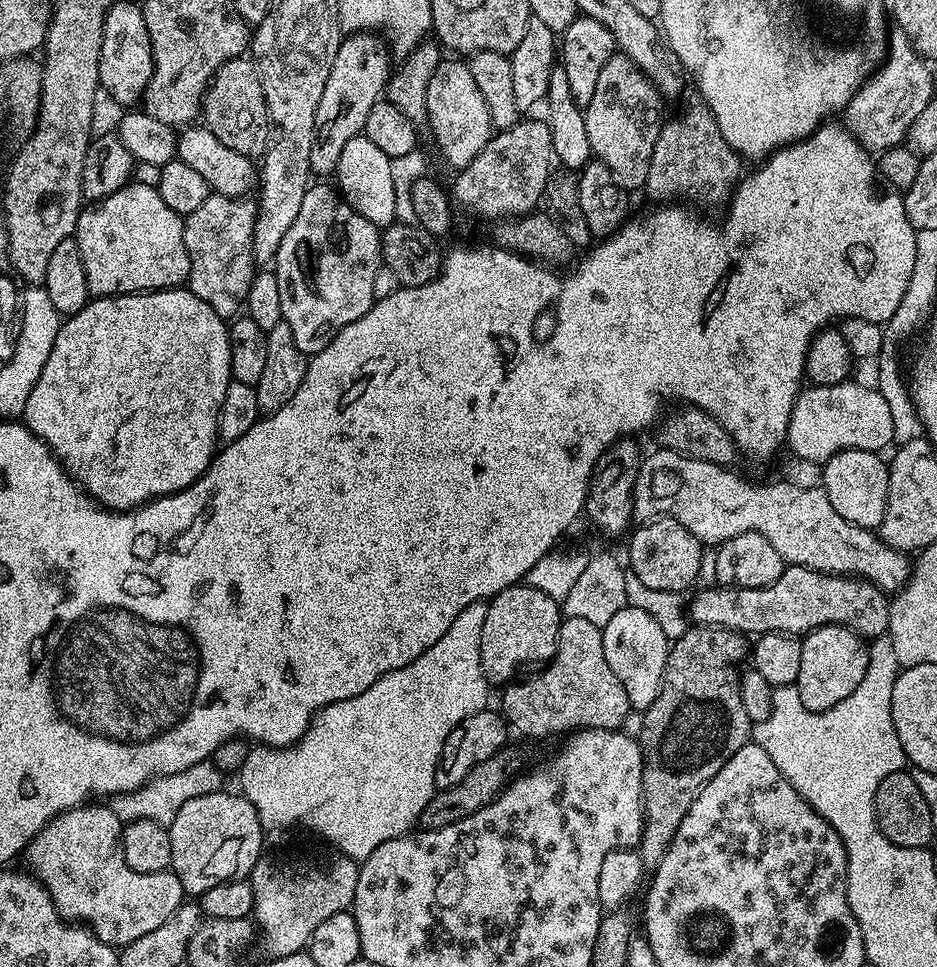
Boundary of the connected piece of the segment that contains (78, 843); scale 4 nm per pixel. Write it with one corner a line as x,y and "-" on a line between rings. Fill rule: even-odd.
89,802
55,816
28,843
22,853
22,860
28,863
27,871
50,894
60,917
87,926
99,940
119,950
134,942
134,938
142,938
142,934
150,934
150,930
162,926
162,922
166,922
166,918
170,918
170,914
174,914
174,910
185,903
186,893
182,882
178,882
178,878
170,870
158,874
138,874
130,870
130,866
126,866
126,858
120,845
122,822
111,806
104,805
103,808
100,804
103,803

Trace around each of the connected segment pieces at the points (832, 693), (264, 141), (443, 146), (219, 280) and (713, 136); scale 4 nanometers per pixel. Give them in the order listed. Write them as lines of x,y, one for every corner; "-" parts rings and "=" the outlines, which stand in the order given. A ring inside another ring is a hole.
827,624
808,633
802,640
802,663
800,663
798,678
794,685
798,690
798,698
802,702
802,706
806,706
806,710
811,712
825,712
838,706
838,702
850,698
850,694
854,694
854,690
858,690
858,682
862,682
862,678
866,675
867,665
868,644
865,637
851,632
849,628
843,628
837,624
=
251,58
228,60
212,77
208,91
204,93
202,120
209,130
238,154
249,158
263,157
270,143
270,121
264,97
264,83
260,80
260,69
=
441,59
438,70
434,70
434,78
430,78
430,86
426,86
426,128
432,131
445,162
452,170
459,170
470,166
470,162
482,154
494,135
494,129
490,122
490,110
486,110
486,98
482,98
482,90
478,90
474,74
470,74
463,59
452,59
456,60
=
210,194
198,210
183,217
186,254
190,254
186,287
202,298
214,314
225,318
235,317
245,307
250,282
258,268
256,259
252,257
257,211
255,199
=
695,98
673,120
665,119
660,125
658,142
654,142
654,158
650,158
650,174
646,185
646,193
652,202
692,202
701,200
704,204
727,205
742,179
740,163
742,157
722,138
722,130
718,130
718,122
714,122
714,114
703,99

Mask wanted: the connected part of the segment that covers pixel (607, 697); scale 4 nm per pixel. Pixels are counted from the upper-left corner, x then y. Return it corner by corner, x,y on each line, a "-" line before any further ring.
573,616
561,619
556,653
540,670
537,676
532,676
521,684
509,683
501,691
505,692
500,696
498,708
513,733
521,732
524,736
556,736
559,732
572,734
577,730
594,728
616,730
623,725
620,723
627,718
628,712
630,713
626,690
622,690
622,682
618,682
614,670
610,670
610,662
606,662
606,654
602,650
601,625

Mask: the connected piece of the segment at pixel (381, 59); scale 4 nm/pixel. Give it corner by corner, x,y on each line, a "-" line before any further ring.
372,32
345,35
338,46
338,54
334,54
334,66
330,66
330,75
322,90
322,102
318,102
316,141
310,150
310,166
315,175
320,175
317,177
324,178
327,172
328,175
335,173
346,142
363,133
370,110
385,95
390,79
390,48
379,38

